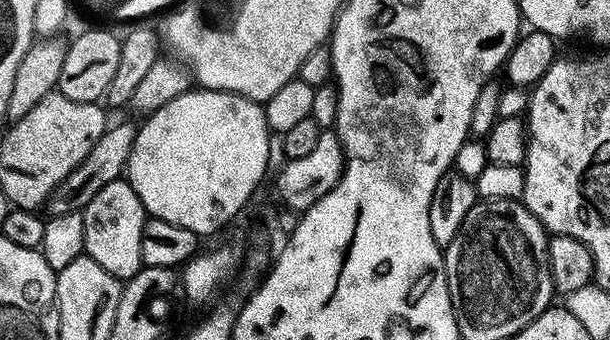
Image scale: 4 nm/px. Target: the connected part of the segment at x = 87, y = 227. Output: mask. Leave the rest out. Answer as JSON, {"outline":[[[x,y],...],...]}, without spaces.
{"outline":[[[122,177],[111,181],[111,185],[103,185],[103,189],[91,197],[81,216],[85,254],[91,257],[91,261],[103,265],[107,273],[122,281],[135,277],[143,266],[143,225],[147,212],[128,178]]]}

